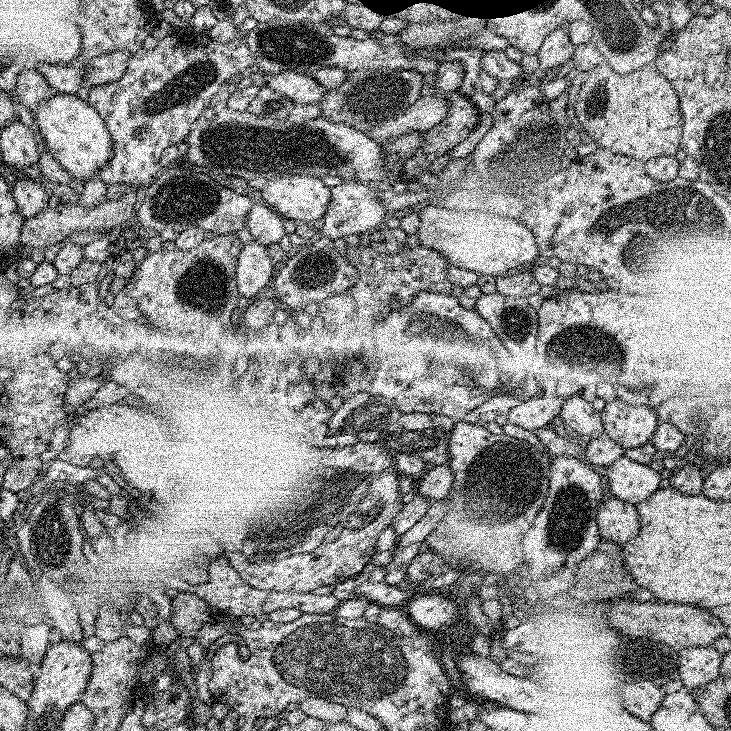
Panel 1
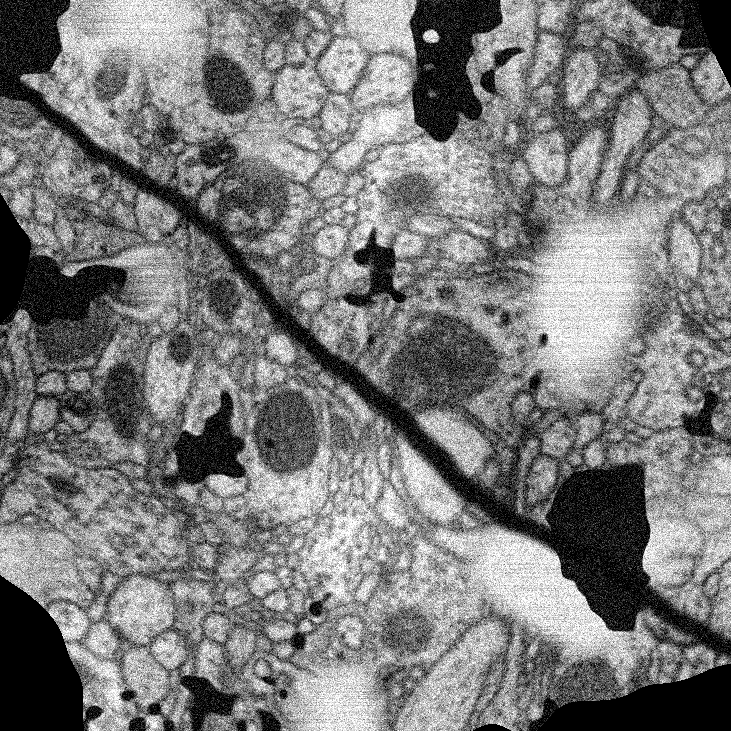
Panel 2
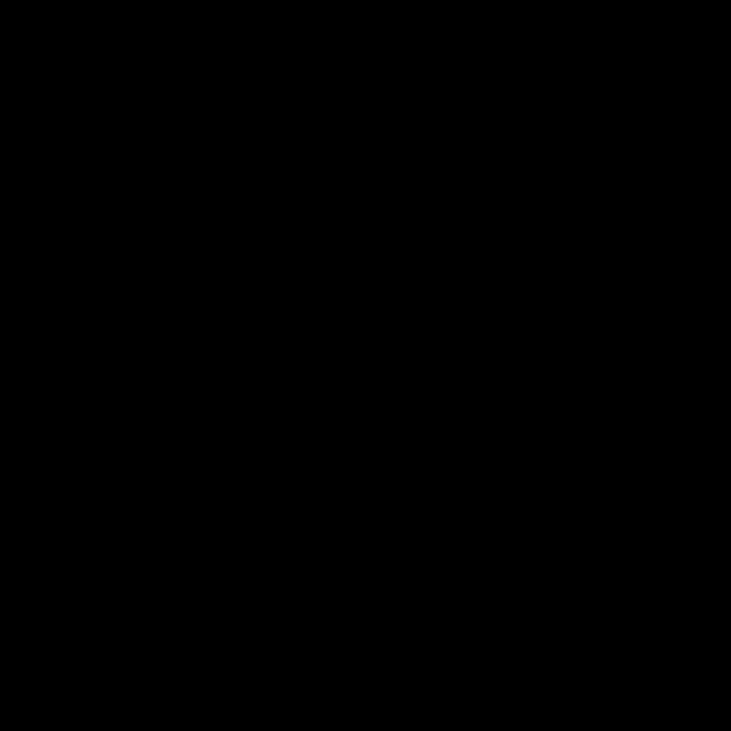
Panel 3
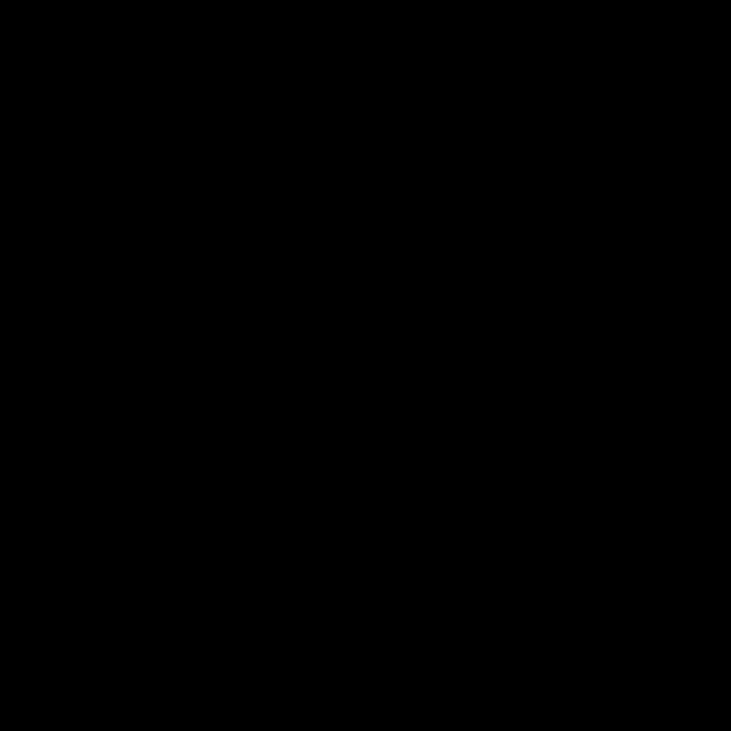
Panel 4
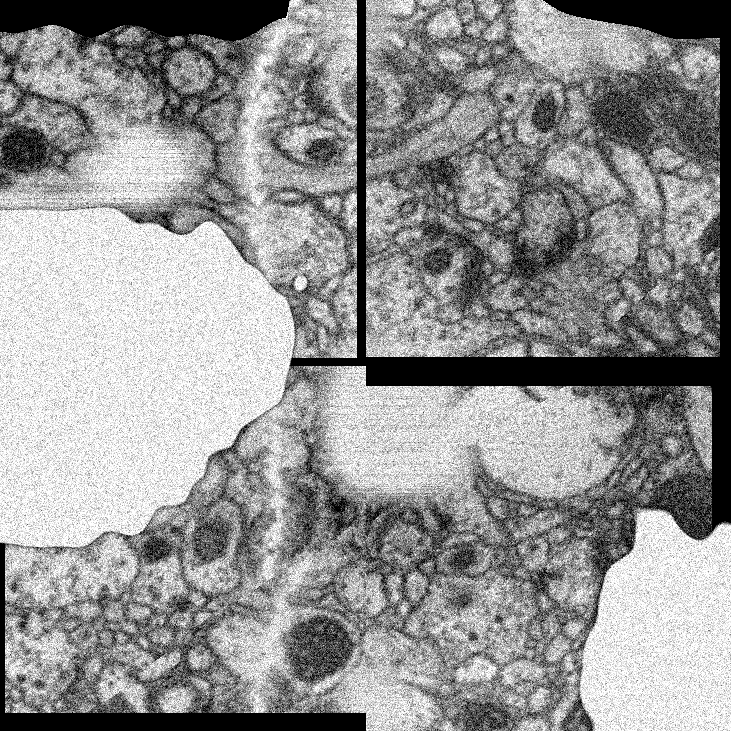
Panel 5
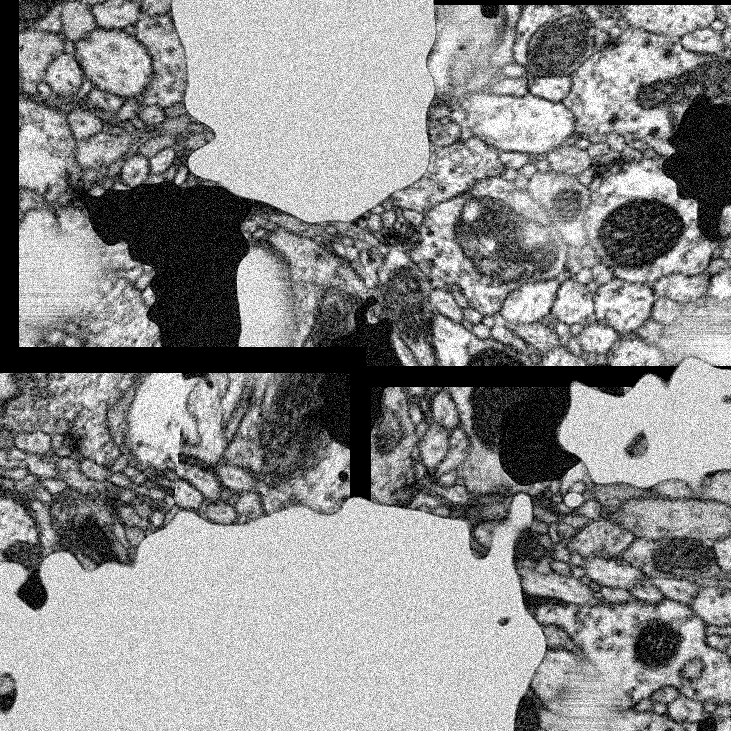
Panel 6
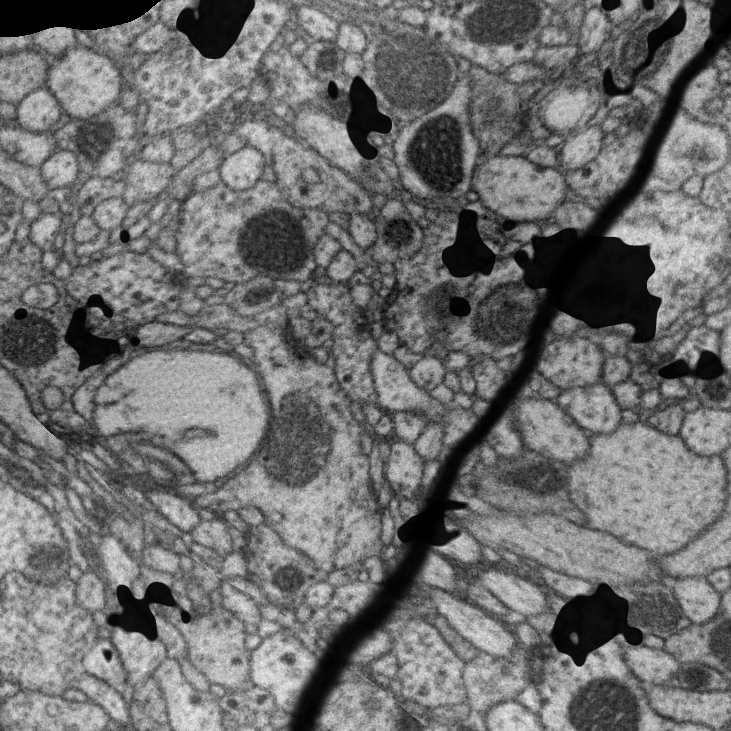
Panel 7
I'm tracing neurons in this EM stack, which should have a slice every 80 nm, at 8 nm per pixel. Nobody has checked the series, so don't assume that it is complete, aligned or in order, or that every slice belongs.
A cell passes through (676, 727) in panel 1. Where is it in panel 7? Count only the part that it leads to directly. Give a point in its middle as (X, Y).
(652, 667)

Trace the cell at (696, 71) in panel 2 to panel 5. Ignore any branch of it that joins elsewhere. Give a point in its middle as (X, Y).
(190, 72)

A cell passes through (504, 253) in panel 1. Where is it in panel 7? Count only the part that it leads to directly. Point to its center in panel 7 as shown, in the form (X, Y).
(508, 185)

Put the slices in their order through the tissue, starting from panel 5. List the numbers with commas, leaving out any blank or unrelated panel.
5, 7, 2, 6, 1

